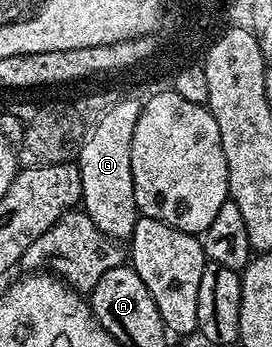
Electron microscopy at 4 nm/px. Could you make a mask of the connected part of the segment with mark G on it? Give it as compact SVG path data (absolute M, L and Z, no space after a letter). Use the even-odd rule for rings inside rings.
M122 97L93 125L89 139L81 145L80 155L75 162L81 173L81 202L85 215L95 224L95 228L99 228L99 232L114 240L132 239L139 217L135 204L135 184L131 176L131 136L135 136L135 124L142 105L140 97Z

